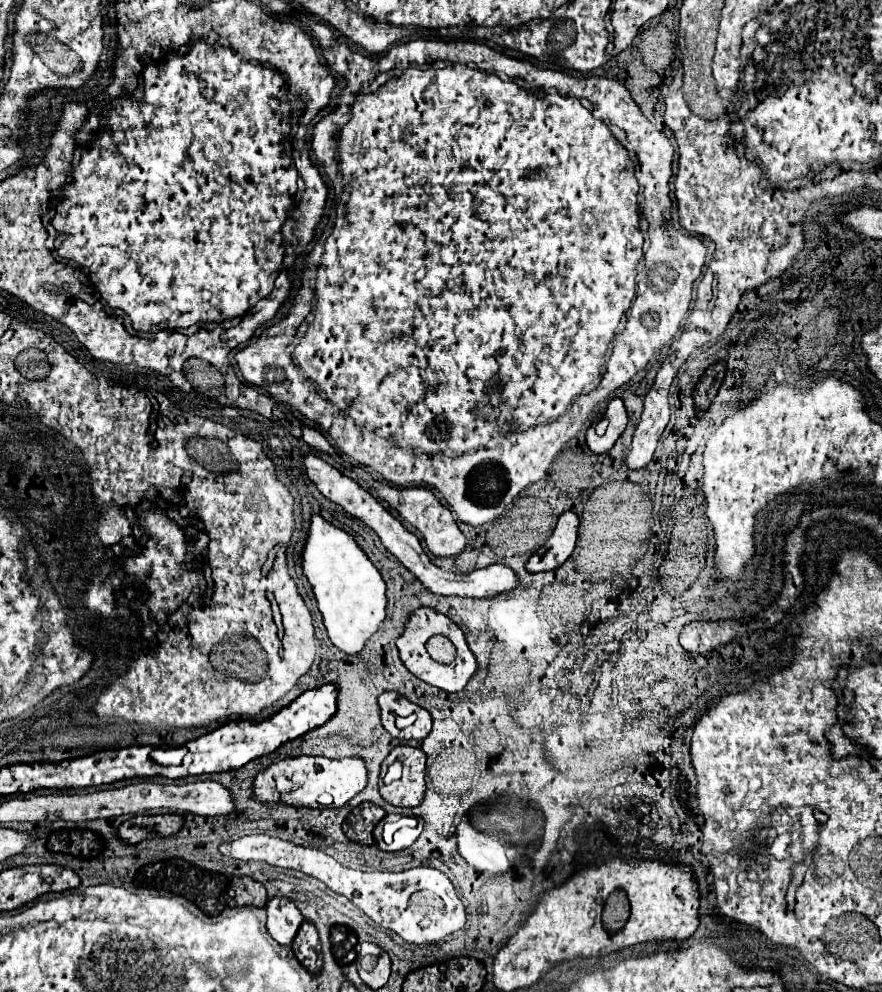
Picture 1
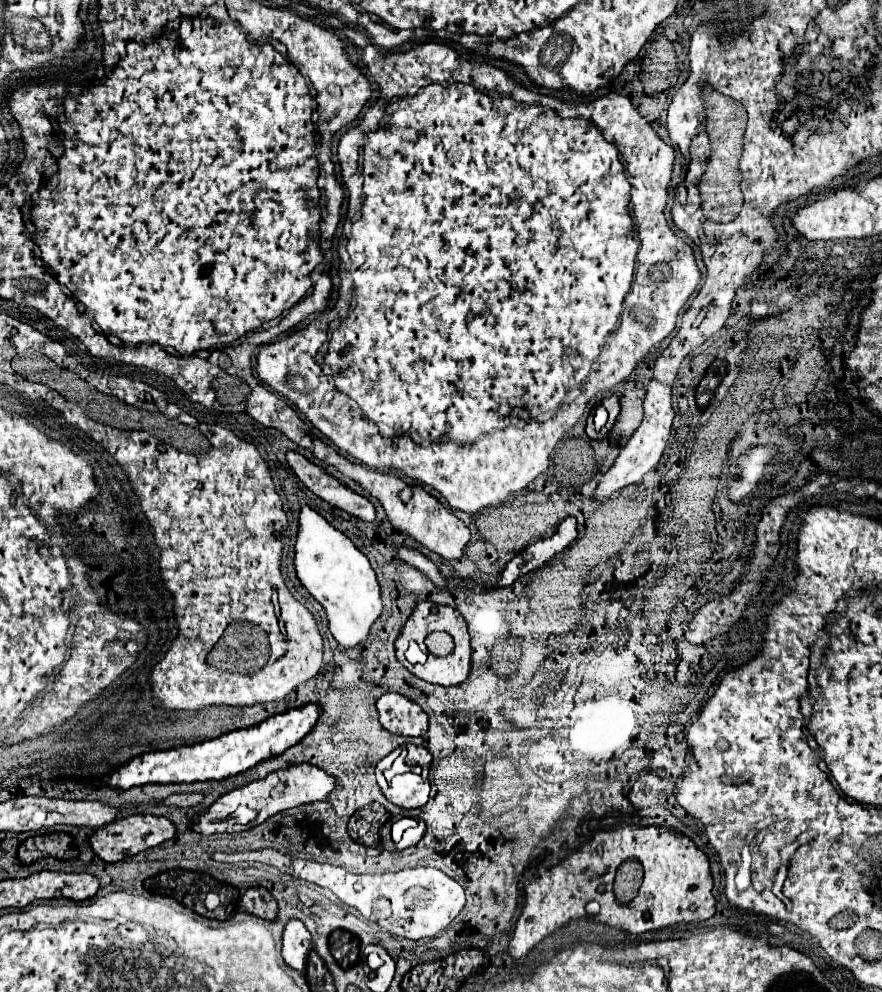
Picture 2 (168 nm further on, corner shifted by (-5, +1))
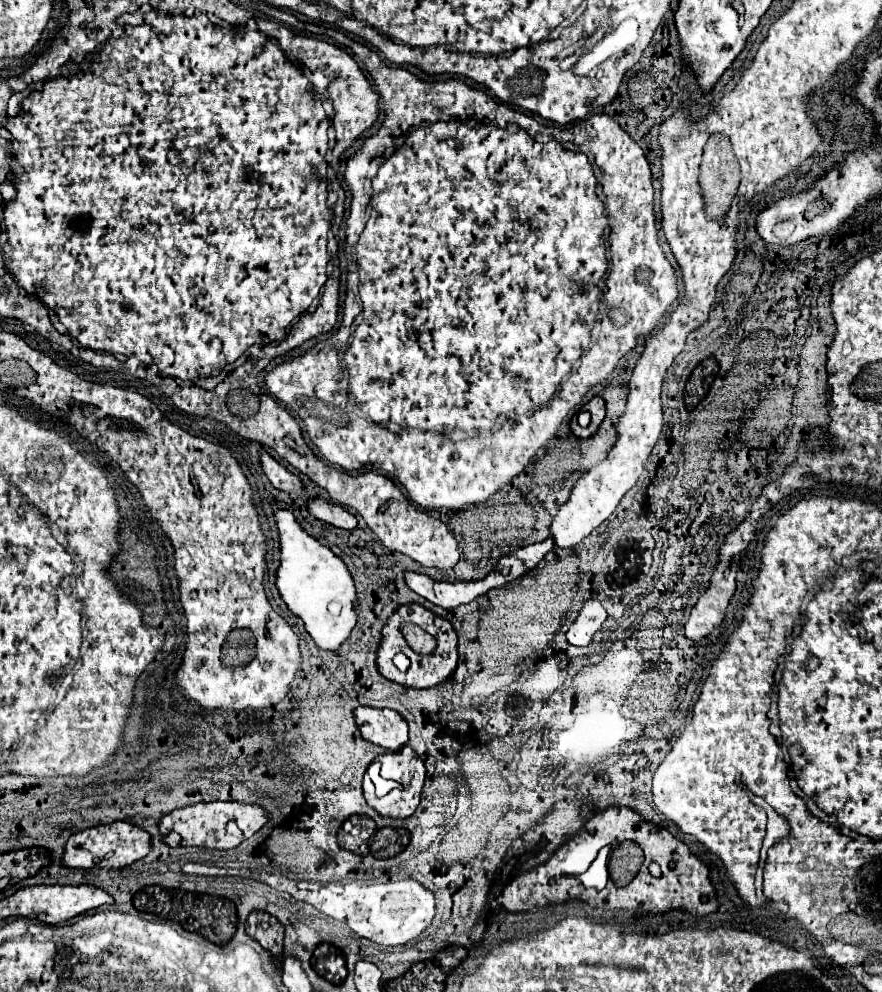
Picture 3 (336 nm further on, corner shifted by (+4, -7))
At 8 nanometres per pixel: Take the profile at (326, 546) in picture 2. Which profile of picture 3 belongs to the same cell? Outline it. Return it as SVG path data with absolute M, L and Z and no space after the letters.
M289 510L273 512L279 542L281 542L281 562L277 568L275 586L287 608L303 620L305 630L313 642L323 650L337 650L351 634L357 622L357 594L353 578L343 564L327 546L311 538L295 520Z

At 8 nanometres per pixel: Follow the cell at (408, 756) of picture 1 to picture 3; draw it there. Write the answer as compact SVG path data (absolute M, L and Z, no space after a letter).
M363 784L363 796L371 808L375 808L381 816L387 818L407 818L411 816L419 806L419 794L421 790L393 790L387 796L379 798L373 792L373 786Z

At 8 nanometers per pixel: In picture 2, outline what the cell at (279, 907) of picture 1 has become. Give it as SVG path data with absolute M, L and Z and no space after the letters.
M290 918L286 922L284 934L282 934L284 946L282 946L282 958L284 962L294 968L304 972L306 968L306 956L312 948L312 940L310 940L310 932L306 926L302 926L302 922L298 918Z

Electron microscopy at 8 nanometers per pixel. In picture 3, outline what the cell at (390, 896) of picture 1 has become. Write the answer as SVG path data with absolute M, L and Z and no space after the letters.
M255 870L253 878L269 884L275 890L287 892L297 900L303 900L315 906L319 912L345 922L357 936L383 944L383 946L413 947L415 938L431 924L431 918L435 916L435 896L429 890L425 890L417 880L399 880L399 882L387 882L387 884L345 884L345 886L323 884L323 886L317 886L317 890L299 890L295 880L289 880L277 874Z

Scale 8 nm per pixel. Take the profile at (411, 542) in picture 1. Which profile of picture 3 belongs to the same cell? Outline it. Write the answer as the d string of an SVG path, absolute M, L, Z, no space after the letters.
M263 452L259 456L259 460L261 460L261 466L263 466L265 476L269 478L269 482L277 490L283 490L283 492L301 492L303 490L301 480L295 474L291 474L285 466L281 466L275 458L271 458L267 452Z

